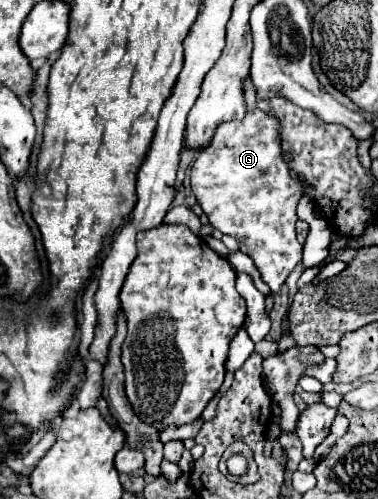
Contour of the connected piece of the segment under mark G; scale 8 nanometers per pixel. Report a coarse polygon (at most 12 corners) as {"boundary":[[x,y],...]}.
{"boundary":[[279,121],[217,127],[191,169],[213,229],[273,293],[301,263]]}

